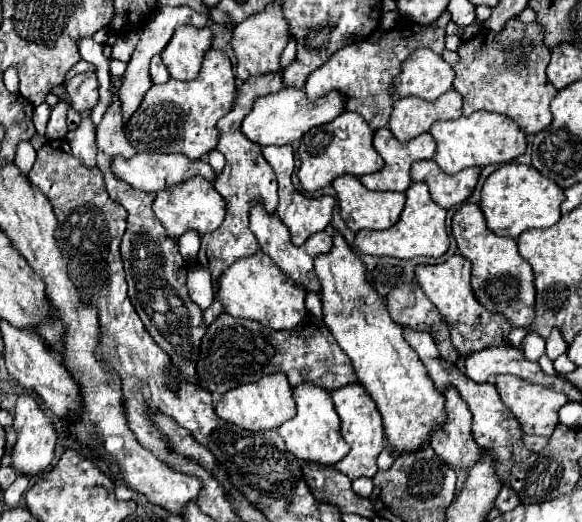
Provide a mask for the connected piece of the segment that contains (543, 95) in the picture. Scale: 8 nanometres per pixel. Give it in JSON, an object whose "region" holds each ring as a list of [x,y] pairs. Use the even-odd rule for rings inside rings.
{"region":[[[515,16],[503,26],[503,30],[499,34],[495,34],[493,30],[481,28],[479,34],[475,34],[473,38],[463,40],[459,44],[457,54],[459,54],[459,60],[457,60],[457,64],[453,64],[453,70],[457,74],[453,88],[463,96],[463,114],[465,116],[471,116],[477,110],[499,112],[499,114],[513,118],[519,124],[519,128],[527,134],[537,134],[551,124],[549,102],[557,94],[557,90],[545,74],[551,52],[547,50],[547,46],[543,46],[543,28],[539,26],[539,22],[525,24],[519,20],[519,16]]]}

